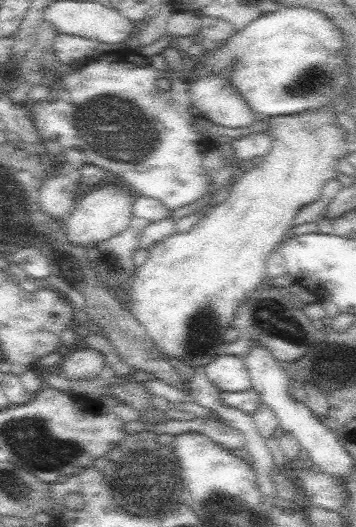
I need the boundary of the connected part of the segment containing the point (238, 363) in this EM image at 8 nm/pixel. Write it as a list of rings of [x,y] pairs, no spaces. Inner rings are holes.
[[[222,353],[205,370],[207,377],[220,391],[240,392],[251,387],[248,366],[242,357]]]

